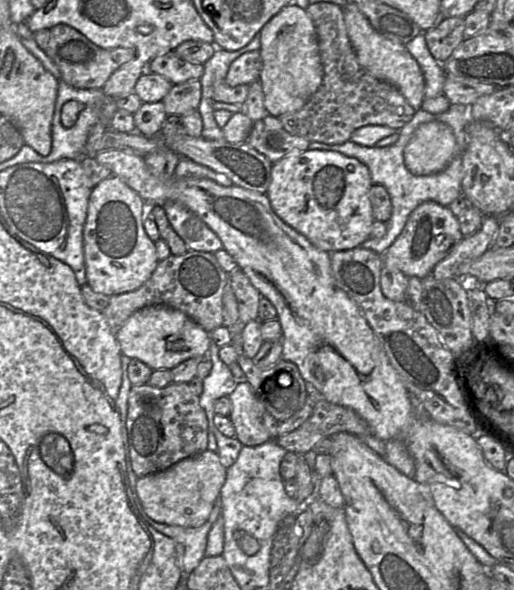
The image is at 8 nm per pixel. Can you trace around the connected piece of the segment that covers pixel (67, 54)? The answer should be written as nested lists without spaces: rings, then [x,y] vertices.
[[[58,24],[50,29],[48,47],[44,52],[57,65],[64,82],[77,89],[102,89],[115,70],[136,56],[136,50],[132,48],[101,48],[66,24]]]

